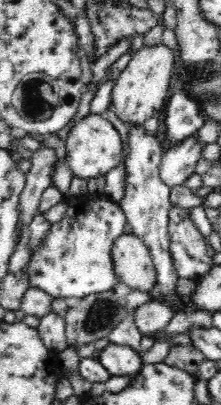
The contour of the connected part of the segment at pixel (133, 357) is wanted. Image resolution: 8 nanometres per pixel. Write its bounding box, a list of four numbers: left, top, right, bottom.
[98,344,144,377]

